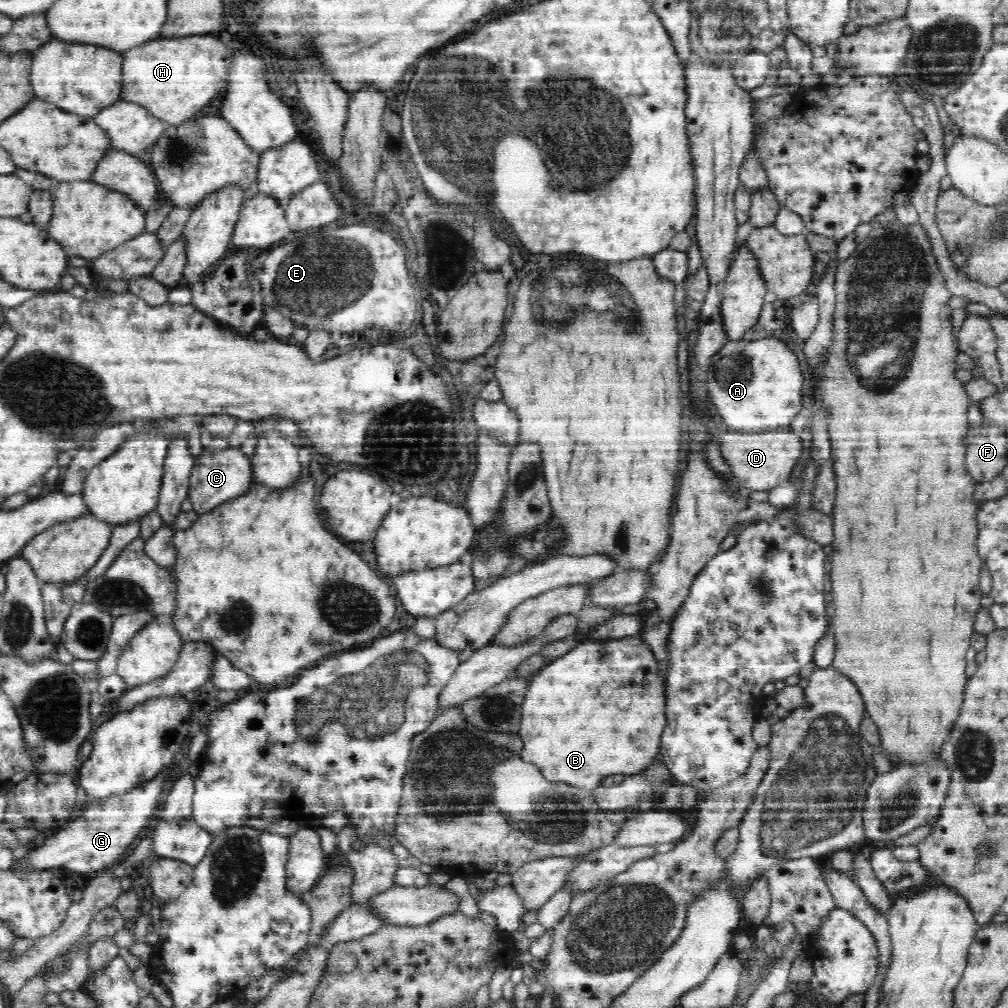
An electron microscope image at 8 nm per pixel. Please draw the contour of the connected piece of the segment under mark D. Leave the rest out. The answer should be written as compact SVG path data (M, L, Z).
M724 430L718 435L719 447L729 470L740 487L748 492L770 491L788 482L798 460L802 458L802 438L798 432L768 430L744 434L740 431Z

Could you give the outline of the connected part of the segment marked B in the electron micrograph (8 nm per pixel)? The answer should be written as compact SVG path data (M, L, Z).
M626 636L626 638L610 638L604 641L588 640L566 652L564 656L558 656L547 662L540 670L528 678L530 688L526 690L526 698L522 702L522 724L518 735L523 739L524 748L520 758L526 762L536 765L550 782L565 782L583 789L592 789L600 785L606 776L622 774L624 776L636 775L648 769L659 759L661 751L661 736L667 725L666 709L667 698L665 697L666 681L665 673L660 670L659 659L655 657L654 651L639 636Z

